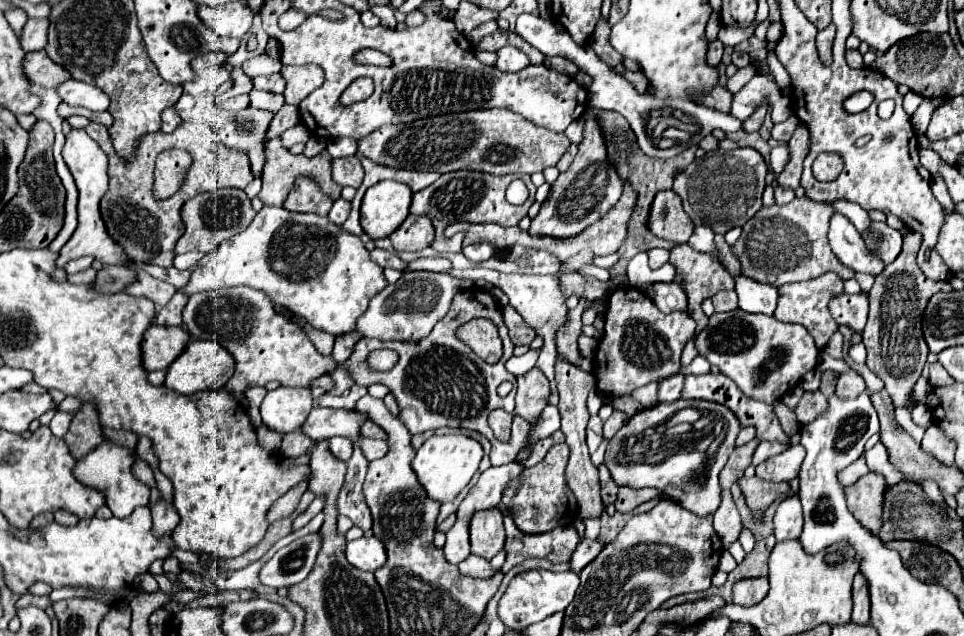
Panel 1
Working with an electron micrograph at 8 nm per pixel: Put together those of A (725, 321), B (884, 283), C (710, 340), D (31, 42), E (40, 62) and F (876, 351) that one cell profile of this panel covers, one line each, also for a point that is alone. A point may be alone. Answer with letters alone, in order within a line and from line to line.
A C
B F
D
E

